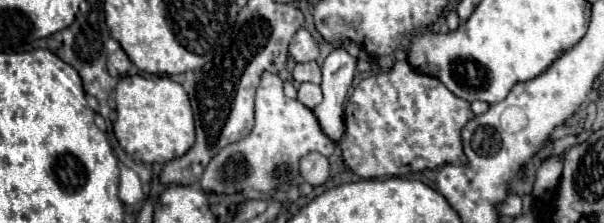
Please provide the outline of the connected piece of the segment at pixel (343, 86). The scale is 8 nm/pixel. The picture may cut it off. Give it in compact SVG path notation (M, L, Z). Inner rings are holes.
M341 47L333 49L321 67L321 73L323 73L321 81L323 101L313 109L313 113L319 119L323 133L329 139L339 141L345 133L343 101L355 75L355 57L351 57Z

